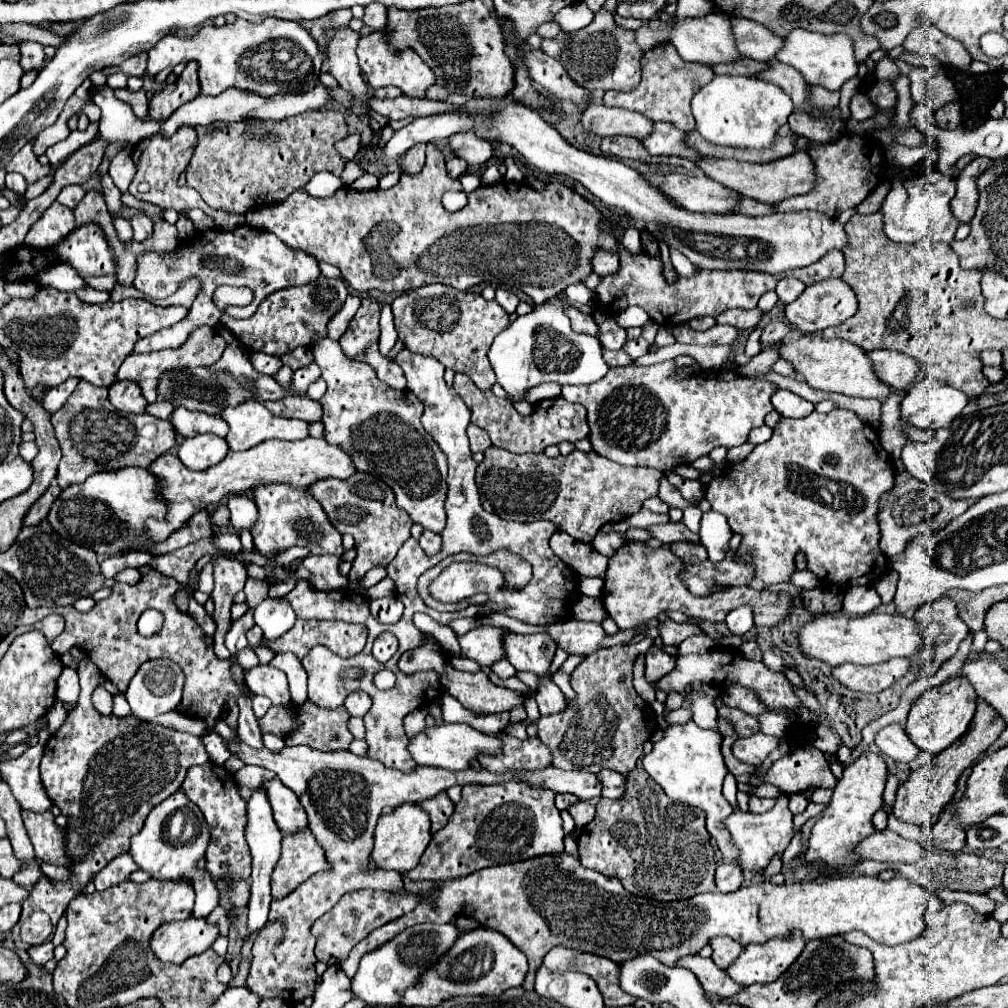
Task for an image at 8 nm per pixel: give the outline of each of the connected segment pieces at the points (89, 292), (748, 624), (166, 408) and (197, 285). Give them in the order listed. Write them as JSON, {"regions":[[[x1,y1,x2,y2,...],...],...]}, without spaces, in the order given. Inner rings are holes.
{"regions":[[[91,286,79,290,77,296,79,296,81,300,85,300,85,302,93,302,93,304,97,304,97,302,107,302,107,300,109,300,109,292,97,292,97,290,93,290]],[[739,606,739,608,731,610,727,614,725,622,727,622,727,628,731,630,731,634,735,634,735,636,741,636,741,634,749,632,755,626,751,606]],[[156,401,148,404,145,409,146,413,161,419,168,419,173,410,173,405,167,401]],[[192,278,183,282,181,290,177,290,171,298,165,298,165,300,153,300,153,304,157,306,185,306,190,309,191,301,194,301,199,290,201,289,201,283,196,278]]]}

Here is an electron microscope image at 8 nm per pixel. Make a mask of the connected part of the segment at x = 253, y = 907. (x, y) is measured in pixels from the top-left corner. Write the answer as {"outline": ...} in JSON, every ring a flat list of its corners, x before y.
{"outline":[[255,788,251,792,251,798,247,800,247,826,245,826,245,840,249,844,251,856,253,856,253,874,251,874,251,902,249,902,249,928,261,930,267,922,269,914,269,904,271,904,271,874,275,870,275,864,281,856,281,830,277,828,273,820,273,810,267,798,267,790]]}

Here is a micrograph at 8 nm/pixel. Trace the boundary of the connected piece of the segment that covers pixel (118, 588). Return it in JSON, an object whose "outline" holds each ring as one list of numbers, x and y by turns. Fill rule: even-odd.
{"outline":[[147,572,147,574,143,574,143,580,135,586,117,582,113,586,113,594,105,600,99,600,91,612,83,614,83,612,75,610,73,606,35,608,35,610,25,608,21,622,25,625,33,625,41,618,45,618,47,614,53,614,53,612,63,614,67,624,65,624,63,634,59,634,59,638,53,640,53,650,57,654,65,654,71,648,83,650,91,658,91,662,101,670,101,674,107,676,117,686,119,692,127,690,129,680,133,678,133,674,137,672,137,668,143,662,147,662,151,658,169,658,169,660,177,662,179,668,183,670,185,686,183,686,183,700,175,710,183,716,195,714,197,720,203,720,207,724,207,728,215,728,217,720,221,720,221,716,225,712,227,698,237,700,241,695,251,693,245,682,235,682,235,678,231,674,233,662,237,662,244,672,247,672,247,670,259,666,259,658,255,656,251,646,237,652,233,660,217,658,213,652,211,636,207,636,189,614,183,614,173,606,175,588,181,588,179,582,175,582,175,578],[147,608,155,608,165,614,165,624,163,624,161,632,157,632,151,638,143,638,137,632,137,620,139,620,141,612,145,612]]}

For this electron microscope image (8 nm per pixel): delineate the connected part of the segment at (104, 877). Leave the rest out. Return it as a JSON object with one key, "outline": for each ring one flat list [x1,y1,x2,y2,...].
{"outline":[[125,852,125,854,121,854,121,856,113,858,113,860,95,876,95,888,101,892,101,890,105,890,105,888,109,888,109,886,121,884,121,882,125,882,127,876,129,876,131,872,135,872,135,870,139,870,139,866,135,866,131,854]]}

